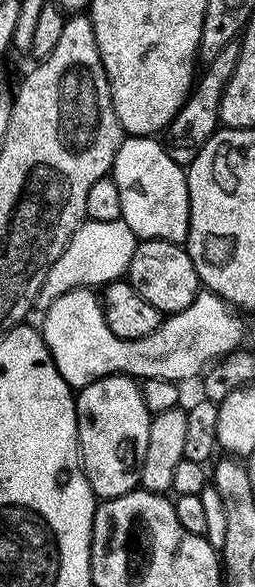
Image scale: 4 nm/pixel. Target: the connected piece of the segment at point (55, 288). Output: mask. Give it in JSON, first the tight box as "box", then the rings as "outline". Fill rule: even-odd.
{"box":[37,221,139,313],"outline":[[[87,221],[83,223],[79,231],[72,237],[68,249],[64,249],[60,261],[56,261],[56,265],[52,265],[38,294],[37,310],[42,313],[49,311],[52,305],[56,305],[56,301],[60,301],[60,297],[64,297],[74,290],[102,289],[109,284],[125,280],[129,276],[132,257],[136,257],[139,242],[139,238],[123,221],[117,223]]]}

